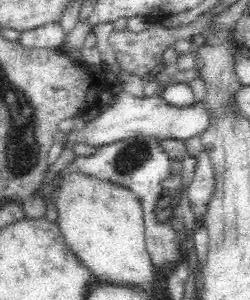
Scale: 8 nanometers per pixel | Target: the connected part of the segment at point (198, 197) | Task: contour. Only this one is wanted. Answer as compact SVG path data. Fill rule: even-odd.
M206 150L201 151L197 156L198 164L196 164L196 172L194 178L189 184L188 200L189 205L197 216L199 222L208 210L208 202L214 194L214 167L211 158Z

